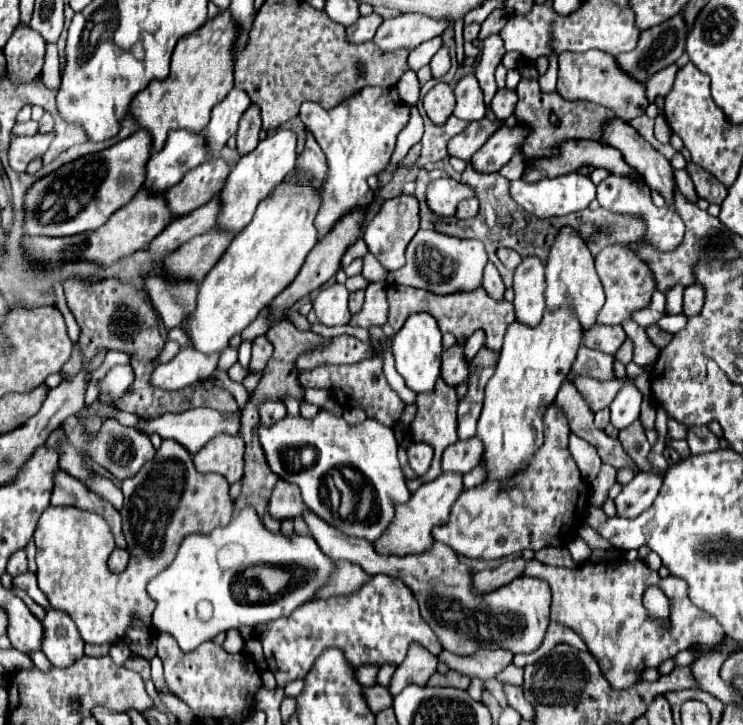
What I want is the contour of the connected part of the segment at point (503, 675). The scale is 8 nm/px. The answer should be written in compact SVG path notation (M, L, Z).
M510 664L510 666L506 666L506 668L496 676L496 680L502 682L502 684L516 684L516 686L520 686L520 684L522 684L522 670L516 668L514 664Z

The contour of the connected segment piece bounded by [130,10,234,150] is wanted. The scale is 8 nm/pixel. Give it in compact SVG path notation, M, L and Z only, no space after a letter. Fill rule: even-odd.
M228 10L208 20L200 30L180 38L172 54L168 78L152 80L132 100L130 114L152 134L152 150L162 150L172 130L202 132L210 120L212 108L234 88L234 42L226 42L226 24L234 30L234 20Z

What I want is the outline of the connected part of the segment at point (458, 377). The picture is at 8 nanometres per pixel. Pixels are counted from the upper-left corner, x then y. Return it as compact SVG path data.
M452 346L442 354L442 380L448 386L460 386L468 378L468 362L462 356L460 346Z

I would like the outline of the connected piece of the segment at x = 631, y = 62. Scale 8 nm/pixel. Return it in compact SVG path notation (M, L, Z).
M682 14L662 22L662 26L654 26L650 30L644 30L638 38L638 46L634 50L630 50L630 54L618 54L618 66L622 72L626 72L630 78L634 78L636 82L648 82L648 78L652 74L656 74L658 70L674 64L682 52L684 52L684 42L686 42L686 24Z

